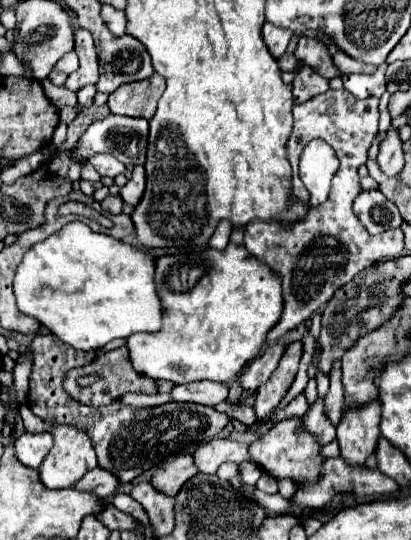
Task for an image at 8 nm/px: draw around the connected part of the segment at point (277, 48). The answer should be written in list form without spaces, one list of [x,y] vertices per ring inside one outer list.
[[[269,22],[263,24],[263,40],[275,58],[279,58],[285,52],[285,48],[291,40],[291,34],[293,32],[289,32],[285,28],[277,28],[275,24],[269,24]]]

